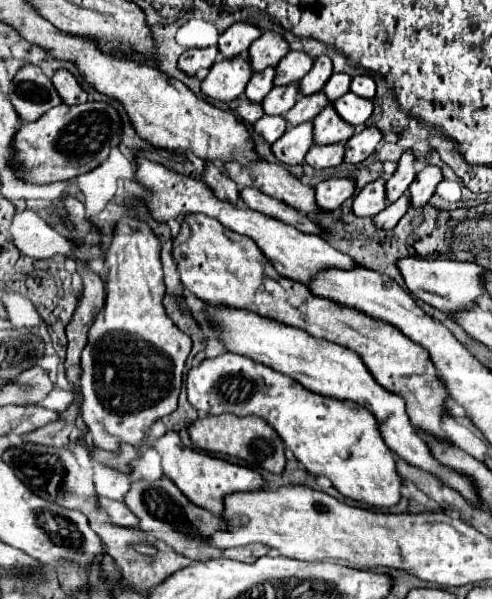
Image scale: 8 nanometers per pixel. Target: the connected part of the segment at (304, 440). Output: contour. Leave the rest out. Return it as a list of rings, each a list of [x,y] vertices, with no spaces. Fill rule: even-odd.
[[[237,353],[203,359],[187,373],[185,385],[189,403],[203,415],[233,413],[237,417],[255,415],[265,419],[297,461],[309,473],[329,477],[341,495],[373,507],[393,507],[401,499],[395,455],[383,443],[373,413],[361,409],[361,405],[309,393],[291,377]]]

